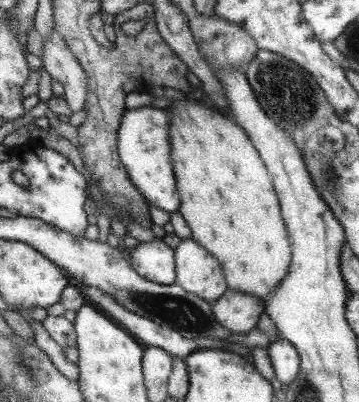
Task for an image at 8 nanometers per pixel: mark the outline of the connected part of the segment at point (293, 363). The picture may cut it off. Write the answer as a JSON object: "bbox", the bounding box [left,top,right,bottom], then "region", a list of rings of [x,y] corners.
{"bbox":[268,338,300,384],"region":[[[279,338],[270,342],[268,354],[271,358],[276,378],[282,384],[293,383],[300,370],[300,355],[296,347],[290,341]]]}

